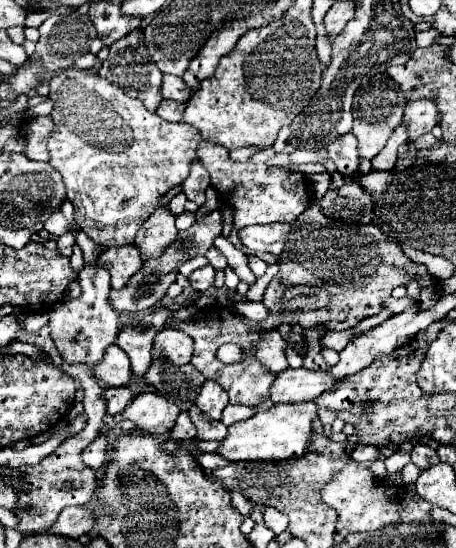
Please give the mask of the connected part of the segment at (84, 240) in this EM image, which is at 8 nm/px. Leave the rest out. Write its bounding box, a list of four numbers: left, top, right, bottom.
[72,227,102,265]

